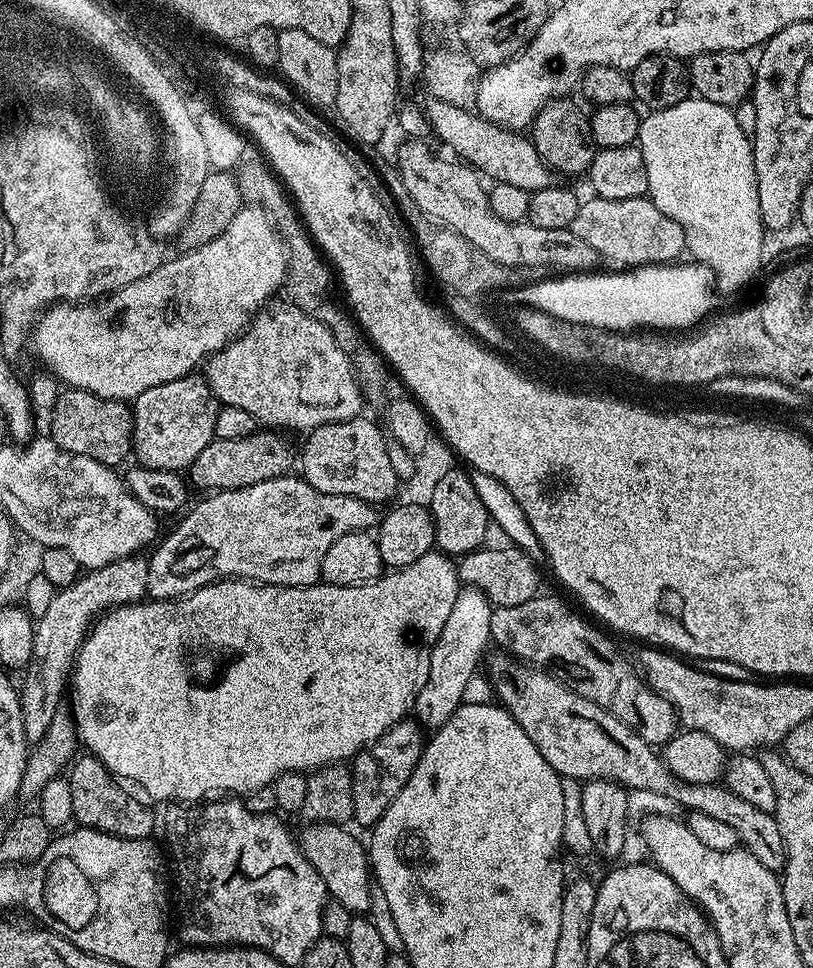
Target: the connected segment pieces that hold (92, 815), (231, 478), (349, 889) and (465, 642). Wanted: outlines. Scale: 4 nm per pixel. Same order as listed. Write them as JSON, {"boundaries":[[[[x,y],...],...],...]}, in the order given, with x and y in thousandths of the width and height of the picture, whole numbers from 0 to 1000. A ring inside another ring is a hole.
{"boundaries":[[[[112,779],[100,780],[87,790],[82,799],[82,806],[86,808],[86,821],[91,824],[90,848],[95,852],[114,855],[121,860],[129,860],[137,864],[149,864],[156,868],[180,868],[188,862],[187,854],[193,854],[194,847],[187,844],[187,839],[181,835],[181,830],[171,831],[161,826],[145,809],[144,803],[134,798],[133,792],[124,785]]],[[[317,444],[303,452],[261,455],[258,461],[244,469],[241,478],[229,485],[235,503],[256,504],[251,506],[285,505],[355,491],[362,483],[362,463],[359,467],[358,461],[344,450],[348,449],[339,444]]],[[[380,850],[379,855],[367,860],[367,871],[375,886],[391,899],[399,909],[399,914],[405,927],[412,933],[426,936],[426,940],[434,944],[448,944],[456,936],[456,924],[460,916],[460,906],[455,900],[453,881],[446,871],[438,869],[433,860],[427,860],[427,854],[417,851]]],[[[567,606],[558,630],[554,630],[554,638],[549,638],[549,647],[544,647],[544,655],[539,655],[539,663],[526,678],[529,696],[524,700],[524,709],[512,718],[509,740],[523,753],[542,752],[571,726],[573,705],[588,694],[598,676],[595,671],[603,667],[603,638],[606,631],[608,625],[589,607]]]]}

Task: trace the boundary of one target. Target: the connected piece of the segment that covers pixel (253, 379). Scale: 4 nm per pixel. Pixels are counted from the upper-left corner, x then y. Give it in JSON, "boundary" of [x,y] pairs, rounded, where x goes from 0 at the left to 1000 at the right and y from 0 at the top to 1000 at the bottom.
{"boundary":[[[353,312],[331,313],[310,329],[310,334],[273,364],[264,364],[253,373],[253,392],[261,406],[272,418],[293,419],[303,424],[325,440],[339,444],[349,442],[374,442],[383,444],[413,435],[437,433],[448,419],[446,405],[438,393],[432,369],[428,368],[411,349],[403,338],[396,337],[381,324],[367,320]]]}

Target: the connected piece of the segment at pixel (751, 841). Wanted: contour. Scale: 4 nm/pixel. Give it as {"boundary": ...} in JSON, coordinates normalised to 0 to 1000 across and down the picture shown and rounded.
{"boundary":[[[606,673],[606,678],[601,677],[598,682],[598,698],[604,704],[604,714],[609,722],[629,738],[632,746],[647,754],[647,762],[662,771],[662,779],[677,787],[680,795],[690,802],[699,803],[712,808],[726,806],[754,806],[756,810],[766,810],[774,816],[795,816],[809,820],[818,827],[828,826],[831,831],[838,831],[846,839],[859,841],[873,841],[873,845],[883,845],[893,853],[898,853],[905,858],[905,867],[913,873],[915,879],[927,882],[937,895],[958,902],[964,896],[964,871],[962,862],[957,857],[957,849],[953,842],[942,837],[932,837],[932,833],[918,829],[914,824],[908,824],[889,809],[879,810],[841,810],[831,805],[830,800],[817,790],[817,782],[811,776],[804,775],[803,770],[796,769],[785,758],[780,758],[755,738],[750,738],[740,729],[716,721],[704,714],[692,702],[685,702],[678,694],[651,688],[633,678],[619,673]]]}

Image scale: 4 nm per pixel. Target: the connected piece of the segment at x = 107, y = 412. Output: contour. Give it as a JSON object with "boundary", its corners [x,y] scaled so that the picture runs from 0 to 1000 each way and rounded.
{"boundary":[[[80,400],[77,404],[64,421],[62,452],[71,462],[134,481],[148,481],[156,471],[164,470],[165,436],[161,420],[154,414],[125,411],[100,401]]]}

